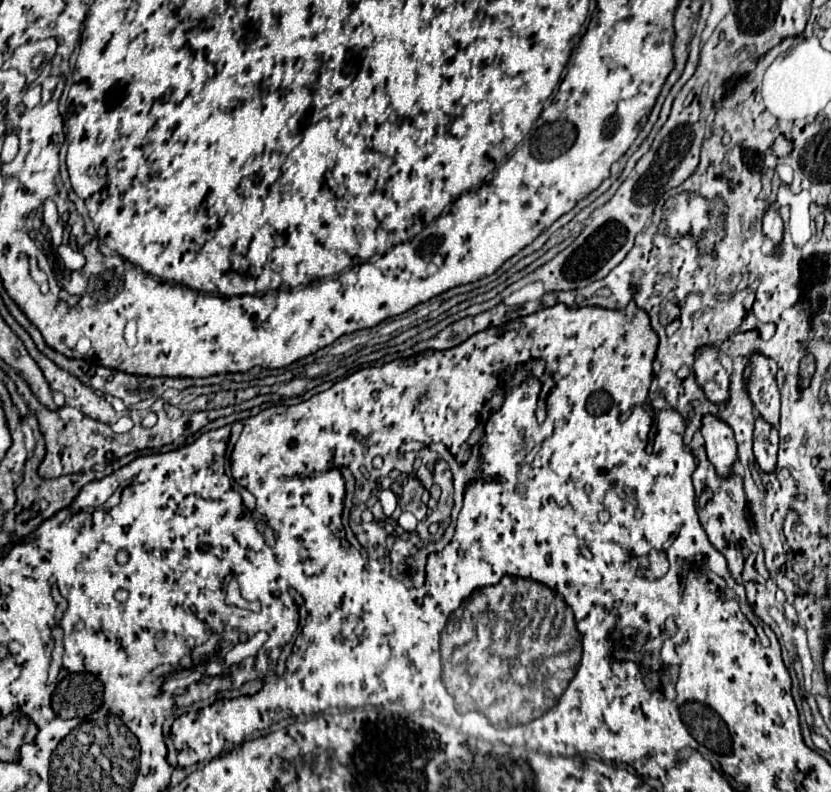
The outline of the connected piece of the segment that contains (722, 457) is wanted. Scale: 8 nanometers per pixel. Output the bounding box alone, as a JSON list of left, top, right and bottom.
[701,416,739,478]

